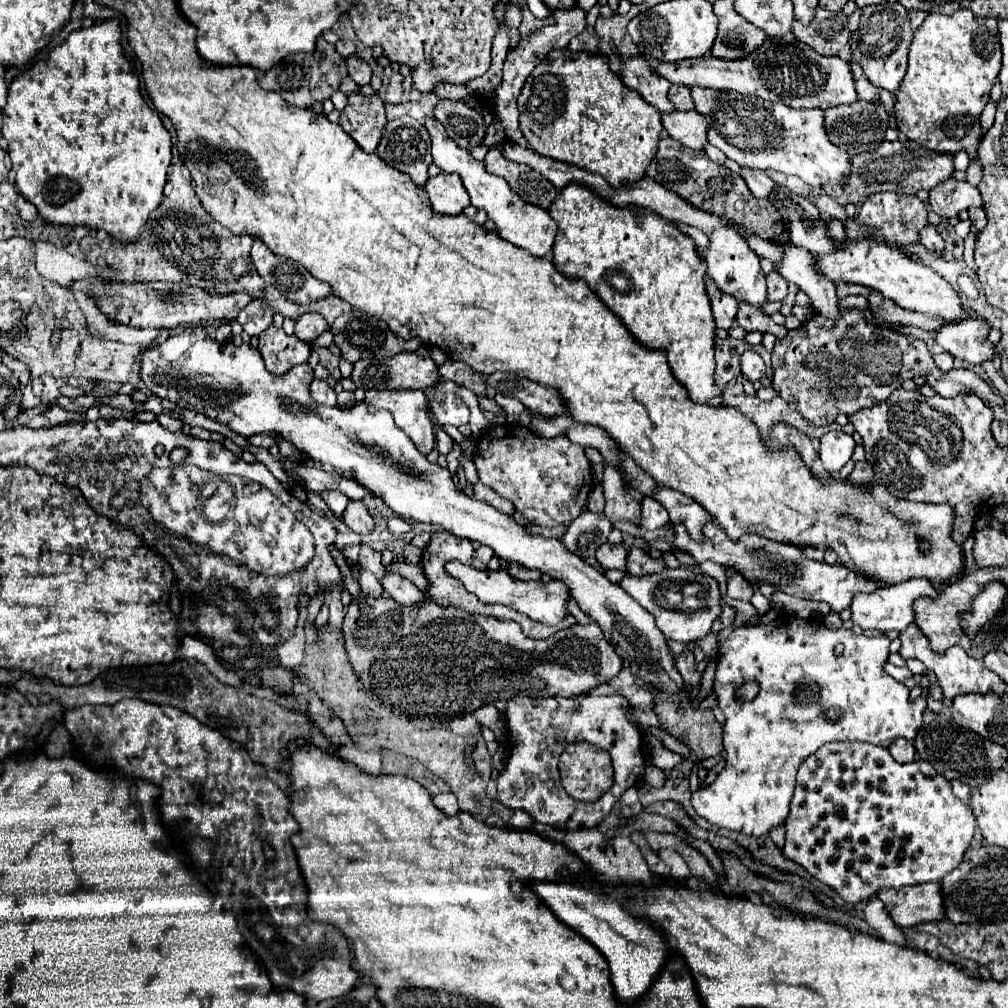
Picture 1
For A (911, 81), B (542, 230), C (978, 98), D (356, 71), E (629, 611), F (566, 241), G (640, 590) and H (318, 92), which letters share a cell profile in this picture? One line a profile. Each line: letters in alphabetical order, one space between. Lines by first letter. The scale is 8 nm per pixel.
A C
B
D
E
F
G
H

